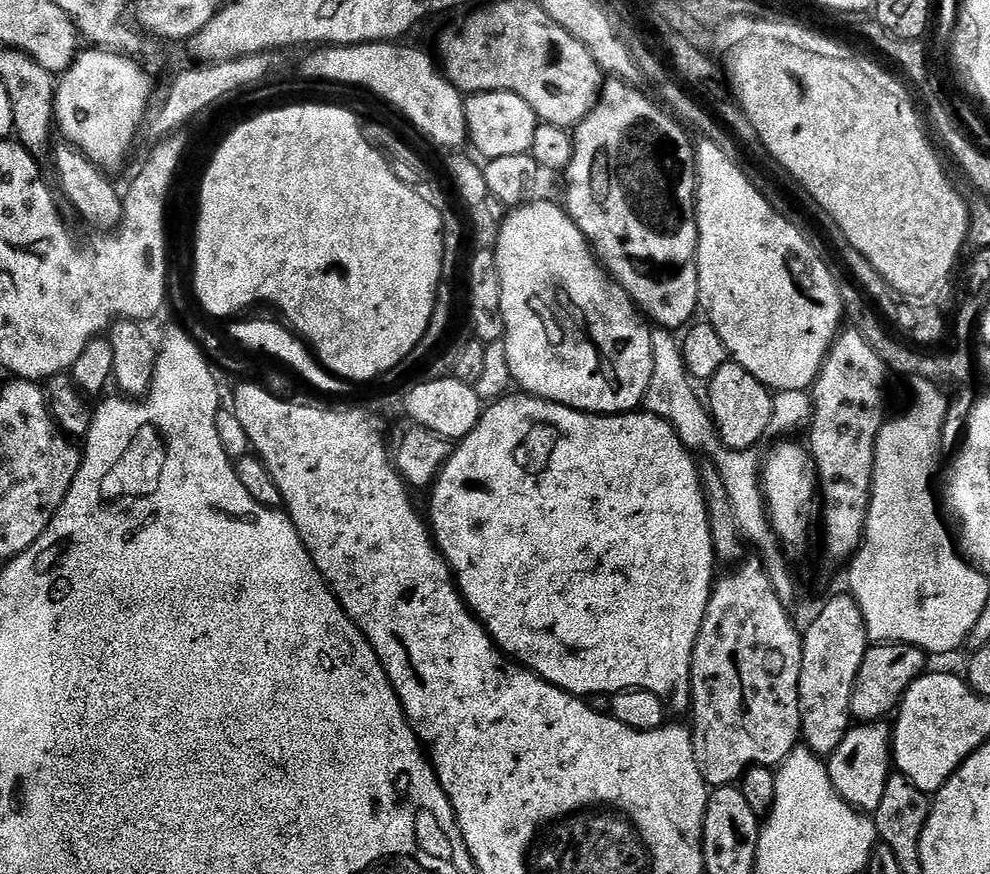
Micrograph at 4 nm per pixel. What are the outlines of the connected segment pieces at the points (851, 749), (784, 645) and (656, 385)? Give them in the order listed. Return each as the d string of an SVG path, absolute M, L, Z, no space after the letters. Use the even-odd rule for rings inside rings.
M860 722L849 727L841 744L827 757L828 778L837 795L849 808L864 814L875 814L878 802L886 790L886 782L893 771L892 738L887 727L880 722Z
M748 560L712 585L708 613L692 655L692 745L698 770L709 789L735 785L750 768L771 768L784 763L801 739L799 672L802 670L801 633L788 617L785 601L778 598L765 565Z
M659 326L652 328L652 349L654 350L654 374L650 378L648 393L644 395L643 407L653 416L662 419L680 435L680 441L691 453L711 460L716 464L722 483L734 506L739 535L756 544L768 544L774 540L772 525L768 522L768 508L764 505L764 489L760 487L761 465L756 452L736 452L724 447L716 435L716 423L708 411L705 401L696 393L697 385L689 376L680 353L681 341L671 331ZM696 387L696 388L695 388Z

